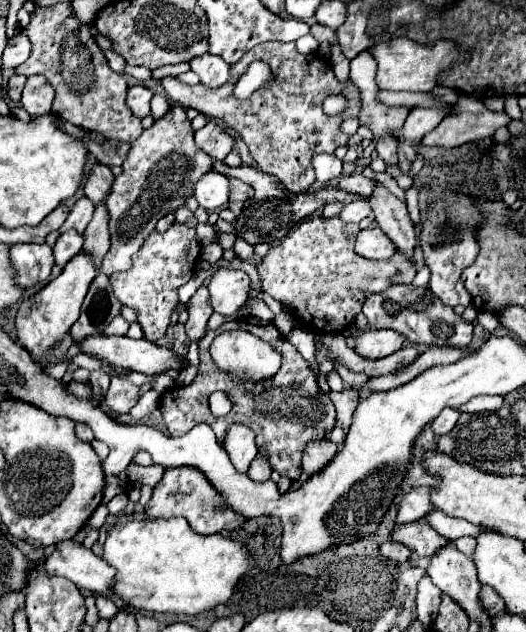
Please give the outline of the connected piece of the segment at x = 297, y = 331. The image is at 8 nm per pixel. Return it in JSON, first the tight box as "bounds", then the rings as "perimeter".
{"bounds":[286,328,319,377],"perimeter":[[[293,328],[292,331],[286,335],[286,339],[296,347],[304,359],[311,365],[311,369],[315,376],[319,377],[319,366],[315,363],[315,344],[313,333],[300,328]]]}

